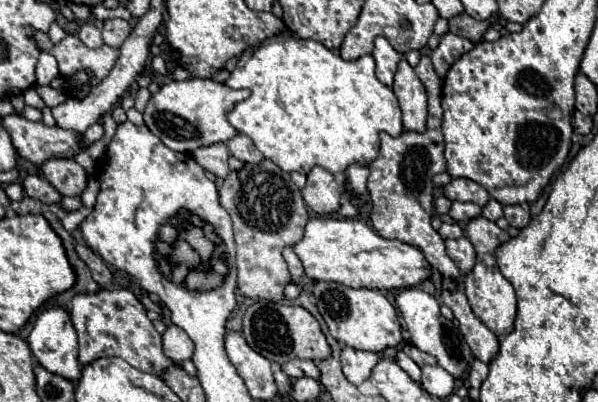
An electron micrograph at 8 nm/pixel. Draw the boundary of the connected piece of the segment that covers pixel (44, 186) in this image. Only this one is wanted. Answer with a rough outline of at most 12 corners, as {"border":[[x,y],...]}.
{"border":[[28,176],[22,186],[30,198],[60,204],[62,194],[48,180]]}

